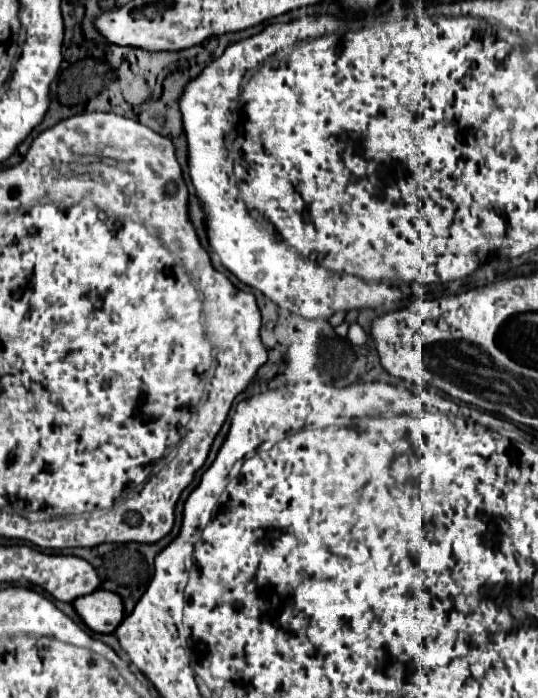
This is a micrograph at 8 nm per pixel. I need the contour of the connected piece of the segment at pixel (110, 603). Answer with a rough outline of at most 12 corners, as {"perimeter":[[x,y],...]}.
{"perimeter":[[95,590],[73,602],[83,622],[111,634],[123,620],[121,596]]}

